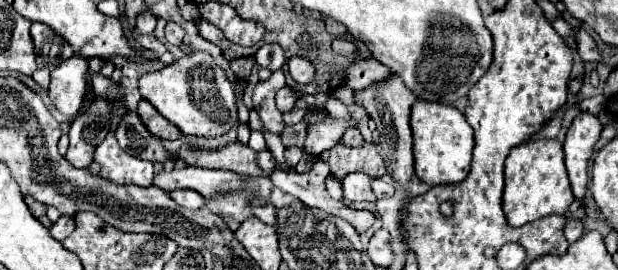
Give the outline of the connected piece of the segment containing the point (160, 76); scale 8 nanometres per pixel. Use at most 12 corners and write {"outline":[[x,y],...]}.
{"outline":[[188,53],[140,77],[140,93],[184,135],[238,123],[226,71]]}

